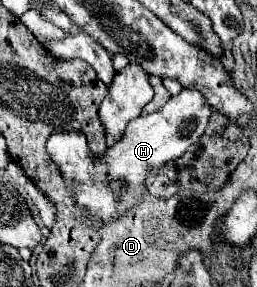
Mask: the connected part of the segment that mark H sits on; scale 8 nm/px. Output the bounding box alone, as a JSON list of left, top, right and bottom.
[46,89,210,225]

